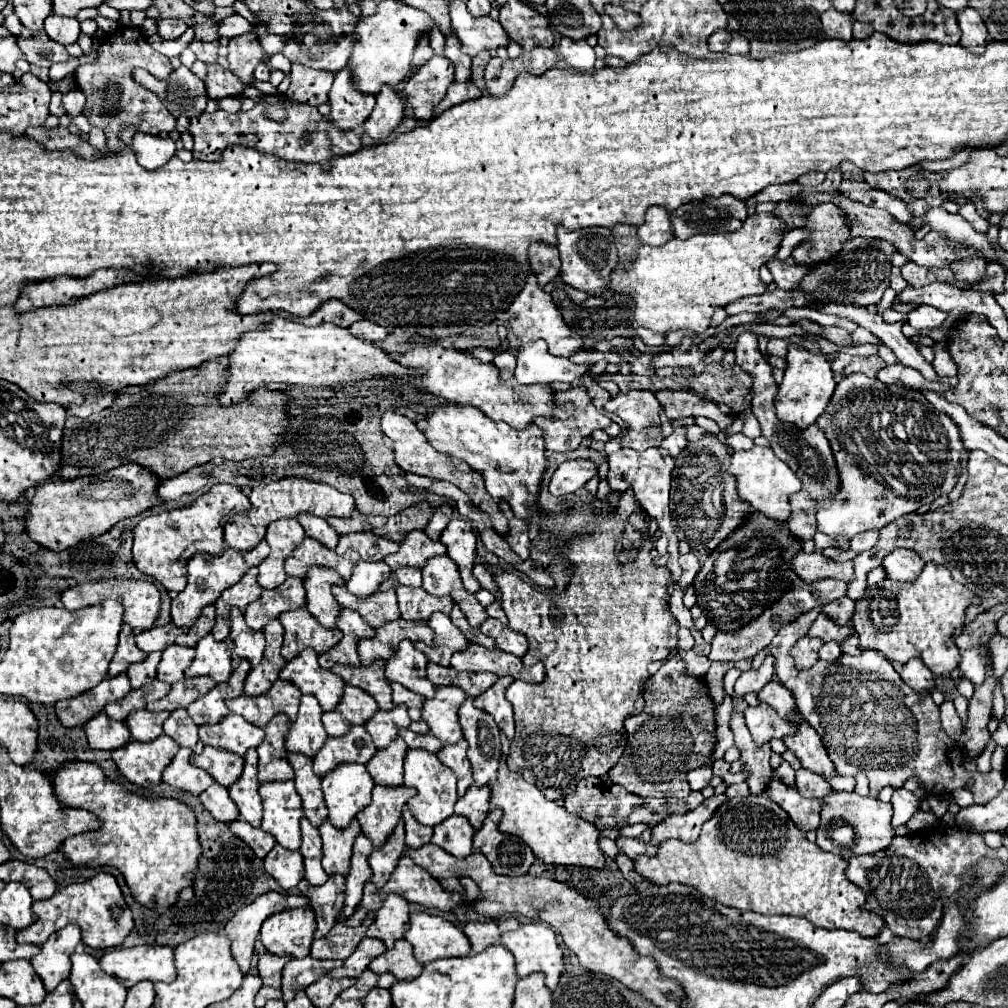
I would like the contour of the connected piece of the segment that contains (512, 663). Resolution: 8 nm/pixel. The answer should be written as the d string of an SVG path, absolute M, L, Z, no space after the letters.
M467 643L465 651L457 651L457 655L451 659L451 667L457 671L491 671L499 677L511 675L513 679L529 683L539 683L545 675L541 663L525 667L517 655L509 655L497 647L479 647L479 643Z

